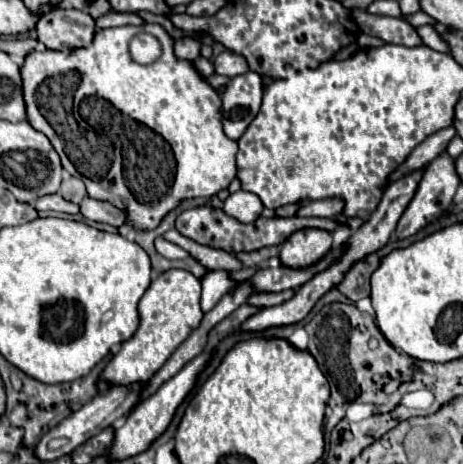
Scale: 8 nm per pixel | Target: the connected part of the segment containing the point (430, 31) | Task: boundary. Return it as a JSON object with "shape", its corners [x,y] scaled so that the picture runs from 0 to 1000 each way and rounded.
{"shape":[[[911,54],[911,58],[898,58],[898,71],[903,80],[911,84],[916,97],[942,106],[942,110],[963,110],[963,93],[950,84],[946,67],[933,58],[933,54]]]}

